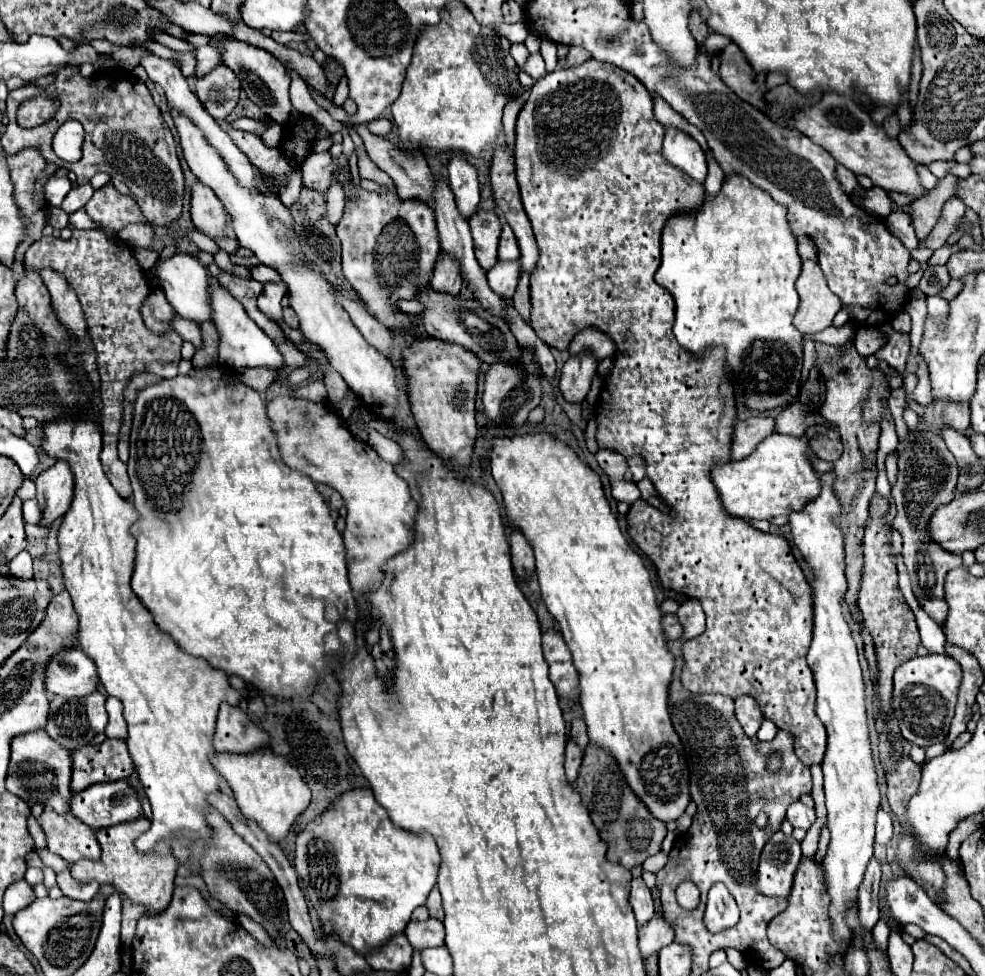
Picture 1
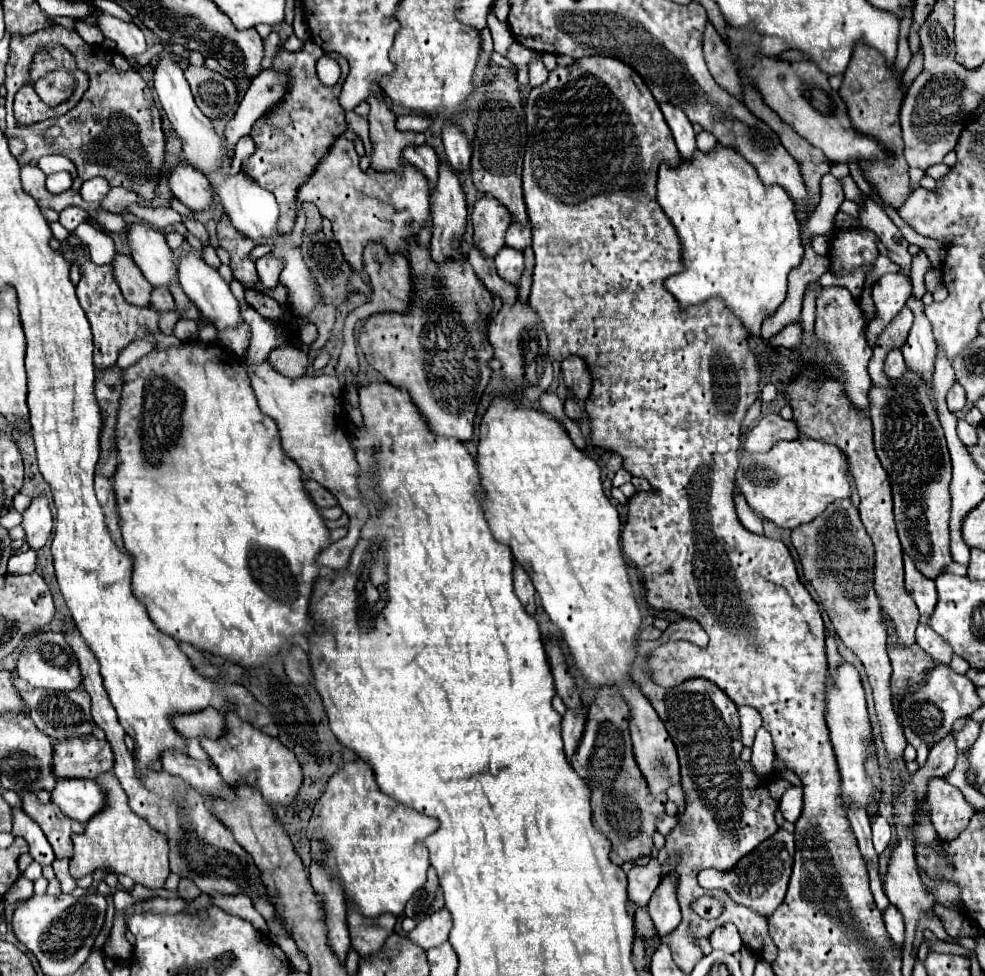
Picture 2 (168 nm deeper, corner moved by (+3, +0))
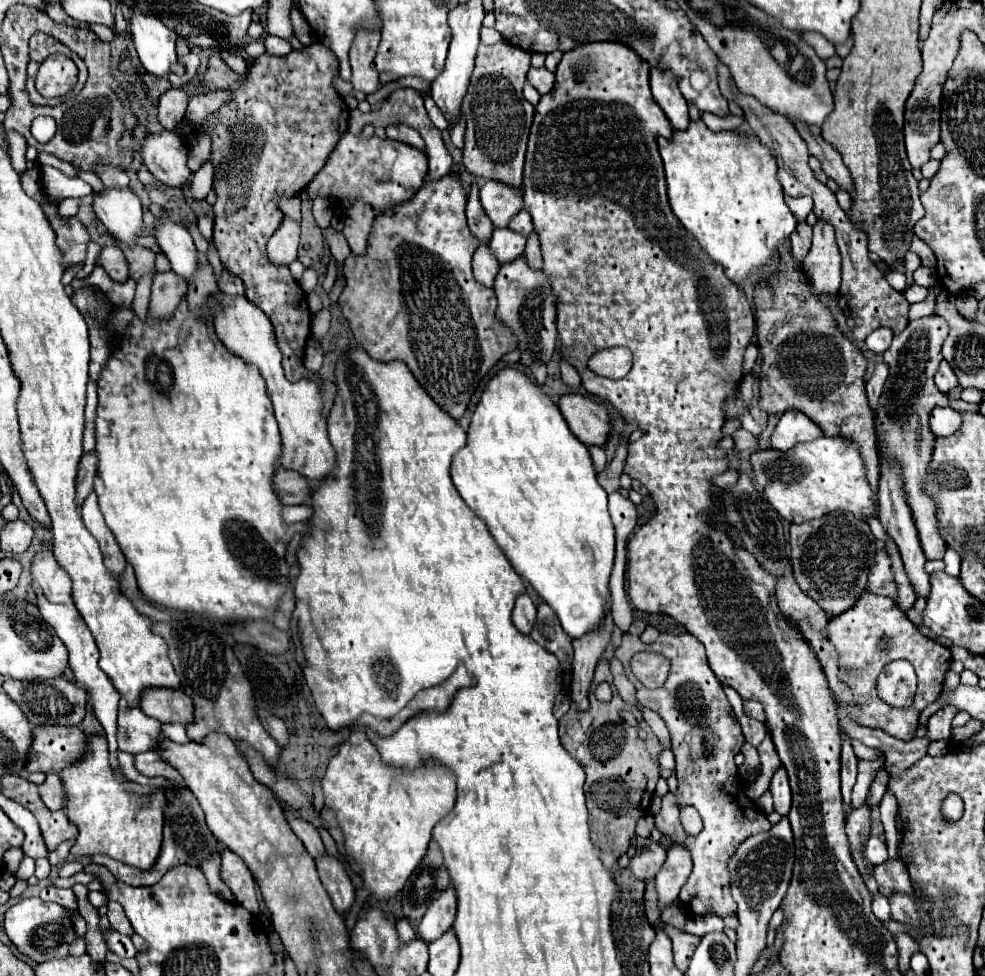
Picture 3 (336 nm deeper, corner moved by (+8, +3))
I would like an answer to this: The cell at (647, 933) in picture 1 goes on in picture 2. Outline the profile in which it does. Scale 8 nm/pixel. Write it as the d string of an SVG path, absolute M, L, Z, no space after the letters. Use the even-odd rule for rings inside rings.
M669 871L661 879L657 891L653 893L653 899L649 901L649 915L655 923L659 937L671 933L681 923L681 911L677 901L677 875L673 875L673 871Z

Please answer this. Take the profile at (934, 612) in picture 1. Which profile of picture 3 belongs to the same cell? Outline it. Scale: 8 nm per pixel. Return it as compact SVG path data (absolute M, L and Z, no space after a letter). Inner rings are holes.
M882 468L880 476L880 488L878 488L878 502L880 502L880 522L884 524L890 538L896 542L902 562L908 574L910 584L914 586L914 592L918 598L926 598L930 594L930 576L924 570L924 554L920 552L920 544L916 540L916 528L912 528L912 516L908 516L908 504L904 504L904 496L900 496L900 480L896 480L896 472L892 468Z

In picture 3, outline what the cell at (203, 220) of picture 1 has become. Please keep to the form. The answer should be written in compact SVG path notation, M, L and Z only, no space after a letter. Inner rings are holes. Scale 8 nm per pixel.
M150 134L142 144L142 158L146 168L154 174L158 182L172 188L182 188L188 184L192 172L186 166L186 146L172 134Z

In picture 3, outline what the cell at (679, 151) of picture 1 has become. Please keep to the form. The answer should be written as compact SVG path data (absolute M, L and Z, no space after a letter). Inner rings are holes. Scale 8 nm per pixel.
M650 72L650 88L652 88L654 100L668 116L672 128L686 130L690 124L688 104L680 96L680 90L676 88L676 82L672 80L672 76L660 76L660 72Z

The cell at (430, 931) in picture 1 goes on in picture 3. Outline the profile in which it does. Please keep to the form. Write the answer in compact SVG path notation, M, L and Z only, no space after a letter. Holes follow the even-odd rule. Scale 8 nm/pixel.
M450 886L426 910L422 922L418 924L420 938L424 942L432 942L432 940L440 938L452 926L454 916L456 916L456 894L452 892L452 886Z

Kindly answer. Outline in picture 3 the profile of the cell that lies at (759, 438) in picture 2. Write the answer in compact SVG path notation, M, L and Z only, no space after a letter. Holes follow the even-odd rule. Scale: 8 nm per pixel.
M786 412L780 416L778 426L774 428L770 436L770 448L774 450L788 450L792 444L798 442L810 442L820 438L822 432L800 412Z

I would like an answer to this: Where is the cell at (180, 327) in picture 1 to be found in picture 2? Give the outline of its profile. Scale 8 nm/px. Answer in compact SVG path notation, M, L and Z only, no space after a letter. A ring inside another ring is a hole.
M153 287L153 295L151 295L151 305L159 311L167 311L167 309L171 309L171 305L173 305L173 297L171 297L171 293L169 291L157 291L155 287Z

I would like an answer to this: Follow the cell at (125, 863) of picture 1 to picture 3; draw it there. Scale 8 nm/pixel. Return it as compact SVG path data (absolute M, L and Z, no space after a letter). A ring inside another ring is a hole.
M92 736L92 750L76 768L64 768L58 772L64 786L68 788L68 818L78 828L78 838L70 850L72 858L104 854L120 860L138 870L150 870L156 864L162 846L162 824L160 804L166 804L164 790L156 786L135 784L135 794L125 791L117 776L112 776L108 762L108 746L104 738ZM136 804L148 804L148 808L136 808Z

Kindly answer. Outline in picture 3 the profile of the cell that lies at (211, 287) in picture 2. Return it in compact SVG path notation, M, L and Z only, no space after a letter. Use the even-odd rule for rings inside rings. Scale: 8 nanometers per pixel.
M164 218L156 222L154 236L158 240L160 250L168 256L172 270L186 282L192 282L196 270L200 268L198 262L198 250L192 242L190 232L170 218Z

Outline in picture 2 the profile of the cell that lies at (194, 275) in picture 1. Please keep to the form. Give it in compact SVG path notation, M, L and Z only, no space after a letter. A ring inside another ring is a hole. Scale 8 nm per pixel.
M131 223L127 227L127 245L135 265L151 285L167 287L177 277L177 263L163 233L145 223Z

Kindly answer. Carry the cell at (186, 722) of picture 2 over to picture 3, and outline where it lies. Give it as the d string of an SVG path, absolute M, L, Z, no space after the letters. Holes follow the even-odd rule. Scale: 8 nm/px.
M152 688L152 692L144 692L144 704L140 704L140 708L146 716L152 716L162 724L190 724L194 720L192 698L182 690Z

